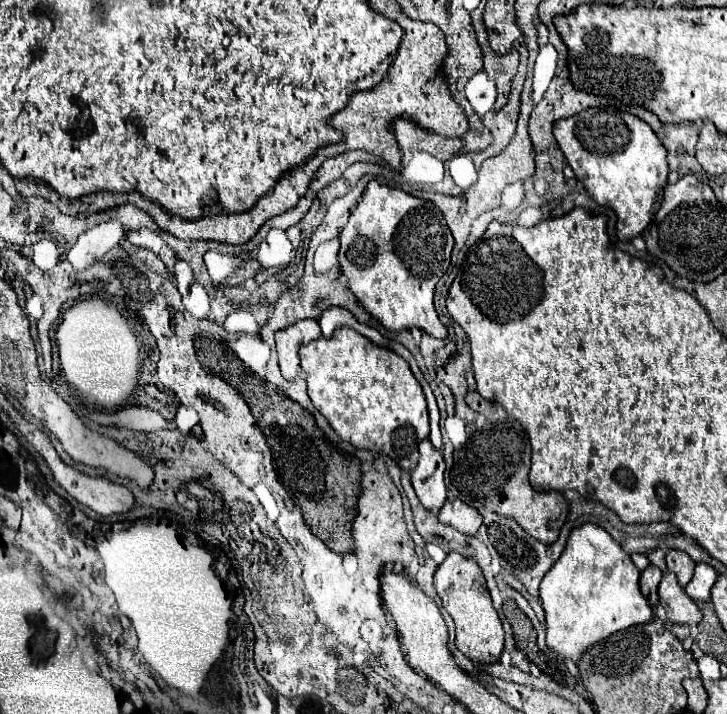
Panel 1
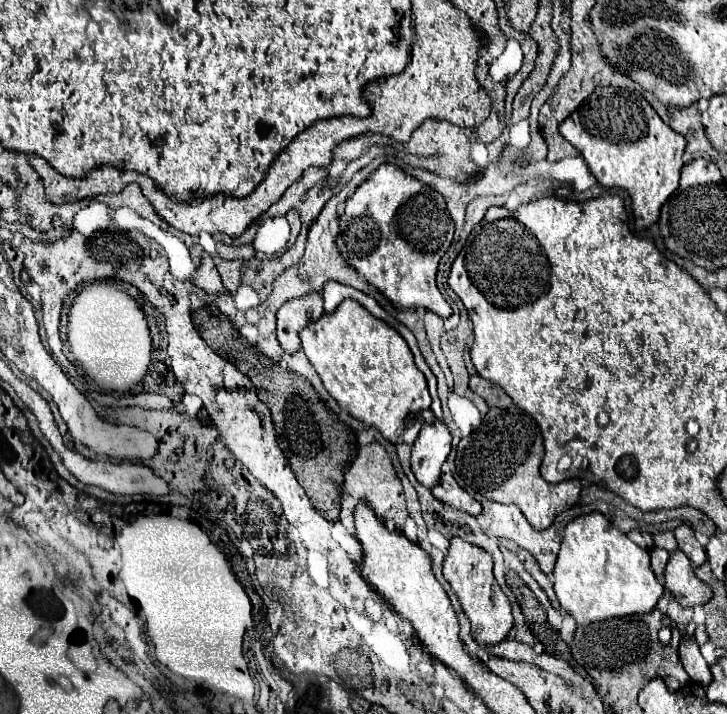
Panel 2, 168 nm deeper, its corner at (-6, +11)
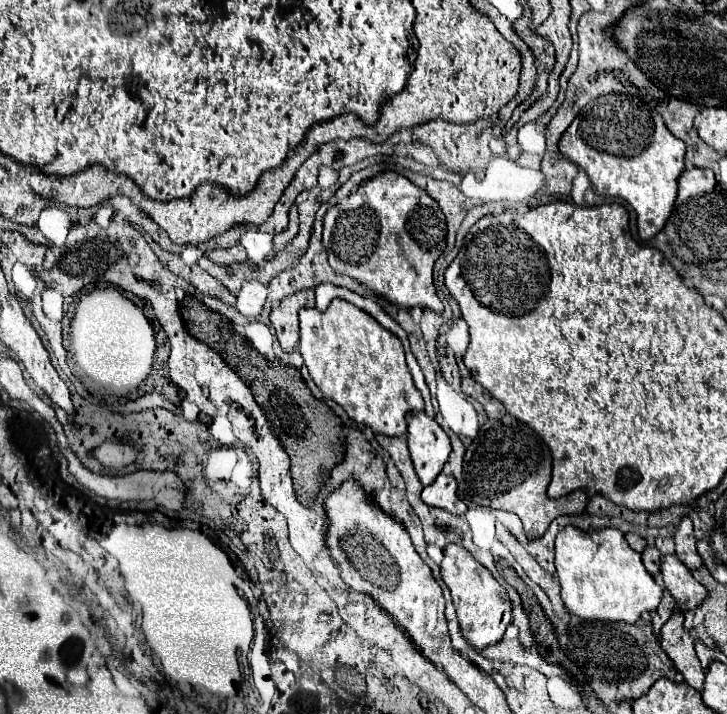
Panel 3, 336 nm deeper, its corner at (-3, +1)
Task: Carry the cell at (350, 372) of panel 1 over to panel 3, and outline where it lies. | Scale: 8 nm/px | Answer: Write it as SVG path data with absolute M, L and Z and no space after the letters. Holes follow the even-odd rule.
M333 300L325 312L317 308L303 308L299 312L299 326L301 326L301 340L299 352L305 360L305 366L311 374L311 380L323 392L323 396L335 400L357 424L371 428L375 434L383 436L405 436L407 434L407 412L423 410L425 402L421 392L415 388L411 372L405 364L405 354L399 338L385 330L381 324L375 322L367 312L355 308L345 300Z

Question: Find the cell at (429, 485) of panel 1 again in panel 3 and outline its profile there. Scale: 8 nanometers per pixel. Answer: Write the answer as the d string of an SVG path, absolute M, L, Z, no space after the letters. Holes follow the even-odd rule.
M411 412L407 416L407 424L407 442L415 474L423 486L429 486L441 474L451 452L449 436L425 412Z

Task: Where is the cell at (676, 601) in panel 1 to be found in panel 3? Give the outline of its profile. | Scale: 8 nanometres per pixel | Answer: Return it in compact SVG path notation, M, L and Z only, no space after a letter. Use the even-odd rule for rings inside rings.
M663 556L661 558L661 574L665 588L675 598L681 612L689 612L697 608L703 598L707 596L705 586L701 586L691 572L683 566L683 562L677 556Z

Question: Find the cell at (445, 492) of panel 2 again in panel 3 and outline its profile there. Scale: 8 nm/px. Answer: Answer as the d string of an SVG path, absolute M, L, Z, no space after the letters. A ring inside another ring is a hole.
M439 474L431 486L423 488L421 500L429 506L443 508L457 516L467 512L467 506L457 498L457 482L449 474Z

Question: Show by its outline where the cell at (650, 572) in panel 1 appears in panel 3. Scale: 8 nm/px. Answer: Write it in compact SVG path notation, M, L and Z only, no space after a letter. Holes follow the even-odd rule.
M649 544L649 546L643 550L641 556L643 556L643 564L645 564L647 572L649 572L651 576L657 576L657 574L659 574L659 562L661 562L659 550L657 550L653 544Z

